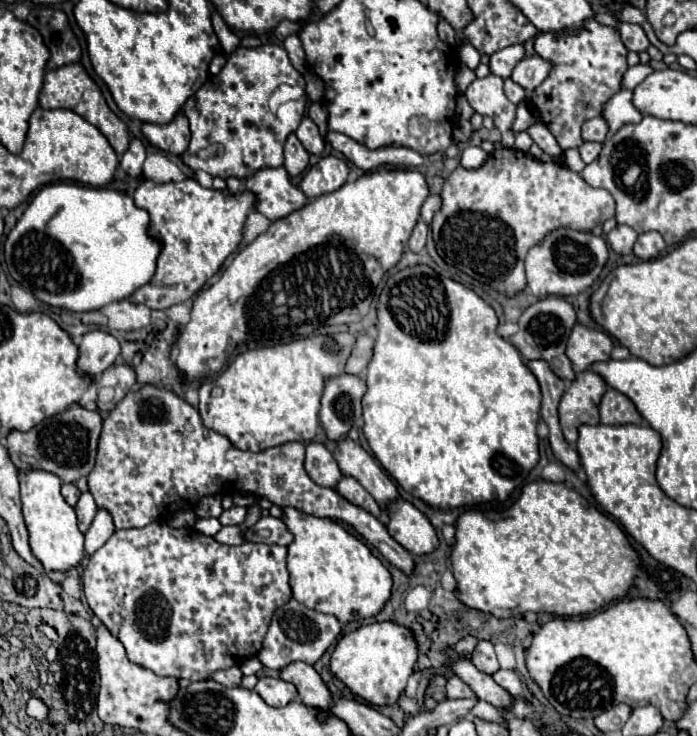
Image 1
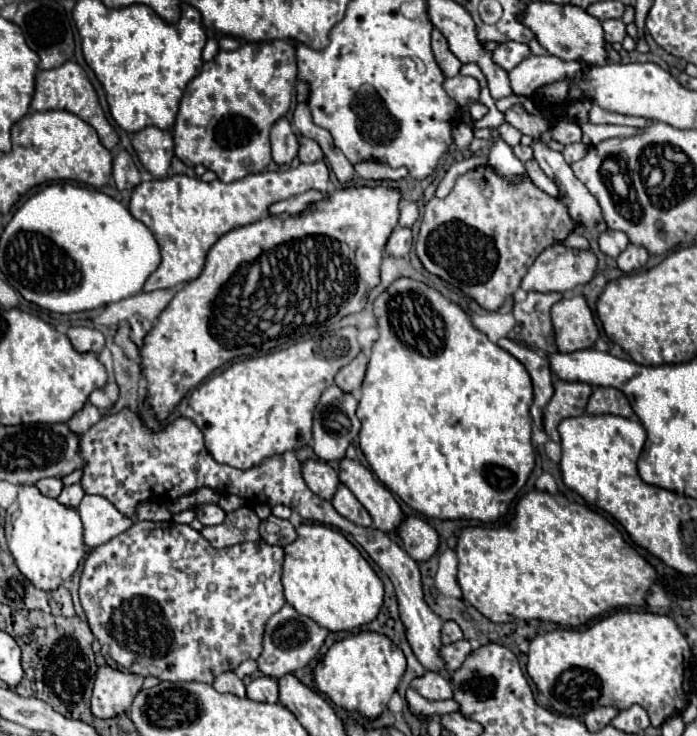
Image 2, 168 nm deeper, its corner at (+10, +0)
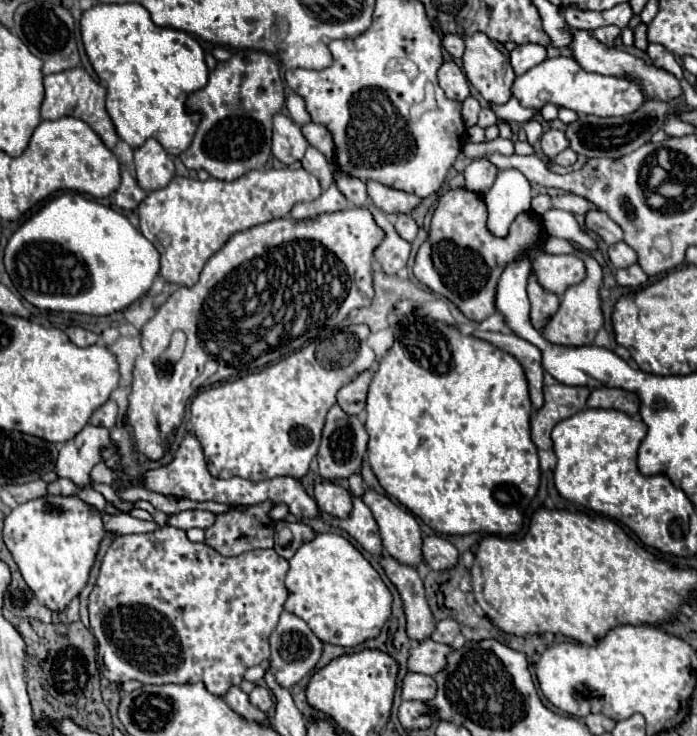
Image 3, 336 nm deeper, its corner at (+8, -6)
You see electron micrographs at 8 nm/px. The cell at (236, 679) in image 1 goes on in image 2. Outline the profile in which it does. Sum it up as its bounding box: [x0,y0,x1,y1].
[213,671,245,697]

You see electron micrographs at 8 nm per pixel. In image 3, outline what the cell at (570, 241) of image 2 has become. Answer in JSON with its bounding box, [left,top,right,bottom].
[541,237,603,345]

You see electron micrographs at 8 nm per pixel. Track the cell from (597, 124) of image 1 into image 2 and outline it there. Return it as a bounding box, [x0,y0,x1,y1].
[551,119,583,145]

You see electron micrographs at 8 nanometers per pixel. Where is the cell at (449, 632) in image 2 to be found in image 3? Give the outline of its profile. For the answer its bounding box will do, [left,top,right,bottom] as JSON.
[431,619,459,645]

